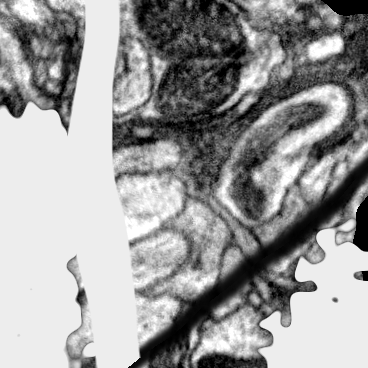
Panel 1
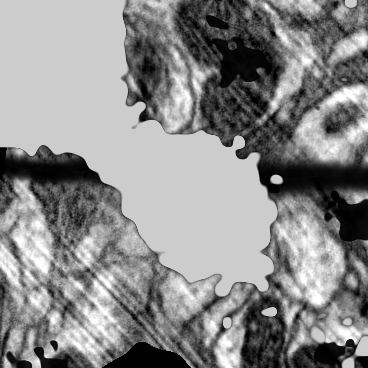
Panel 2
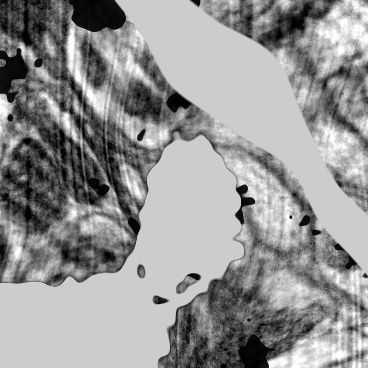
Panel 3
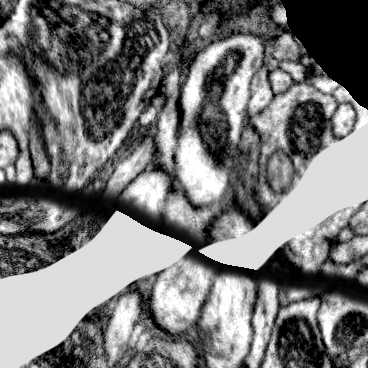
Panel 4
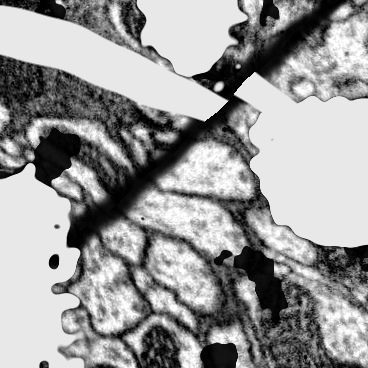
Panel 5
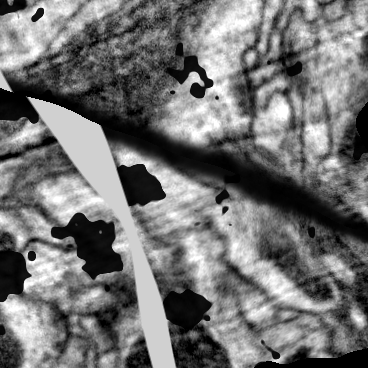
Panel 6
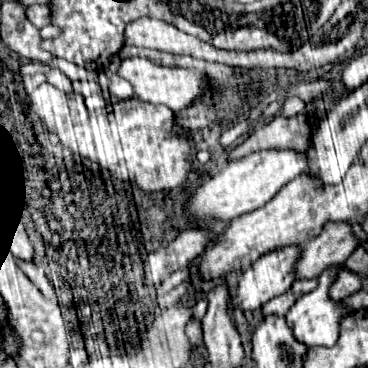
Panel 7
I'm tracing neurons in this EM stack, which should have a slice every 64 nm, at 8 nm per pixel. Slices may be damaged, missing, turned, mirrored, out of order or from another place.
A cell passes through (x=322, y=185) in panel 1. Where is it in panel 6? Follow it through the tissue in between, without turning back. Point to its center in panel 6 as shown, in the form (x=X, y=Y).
(x=261, y=317)

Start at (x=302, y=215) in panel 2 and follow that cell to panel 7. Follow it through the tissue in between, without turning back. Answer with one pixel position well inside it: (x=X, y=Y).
(x=314, y=319)

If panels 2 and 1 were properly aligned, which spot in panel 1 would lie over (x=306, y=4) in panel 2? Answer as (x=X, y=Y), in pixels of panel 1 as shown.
(x=278, y=8)

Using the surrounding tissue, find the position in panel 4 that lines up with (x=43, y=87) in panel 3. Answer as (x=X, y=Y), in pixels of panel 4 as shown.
(x=170, y=34)

